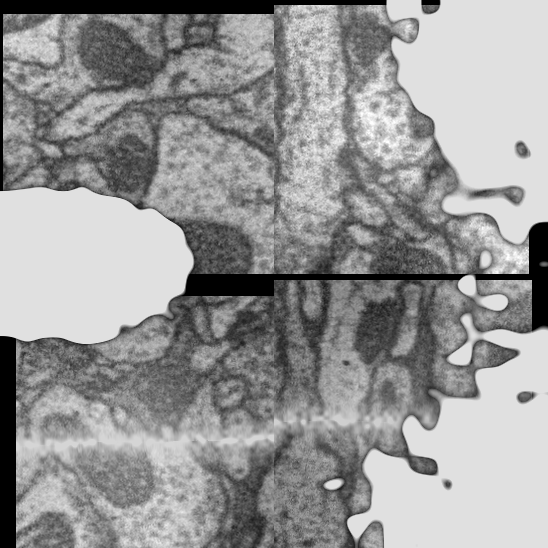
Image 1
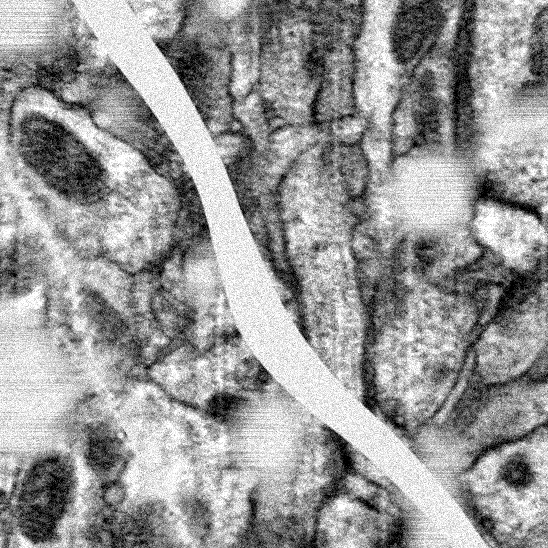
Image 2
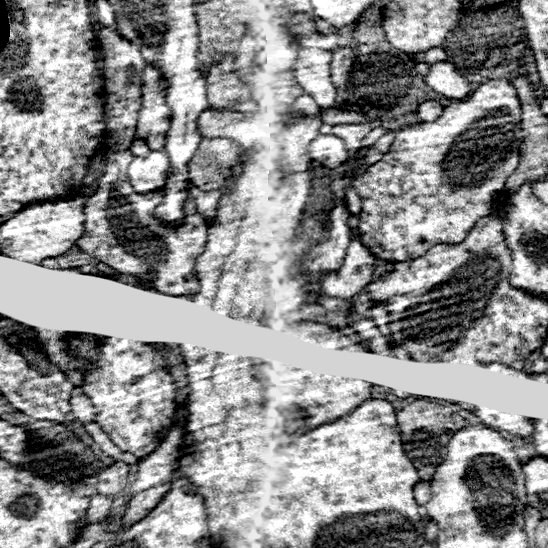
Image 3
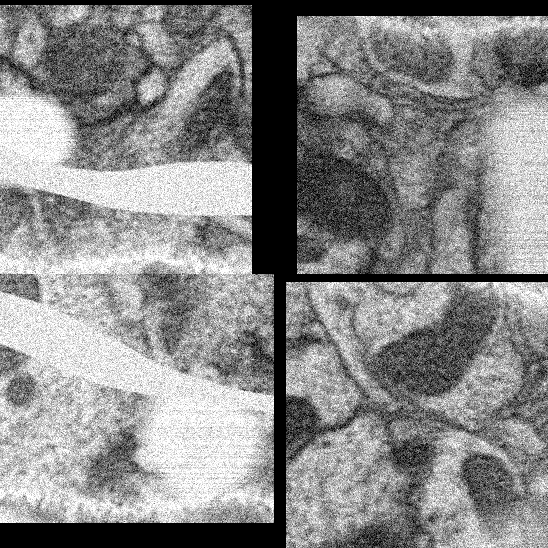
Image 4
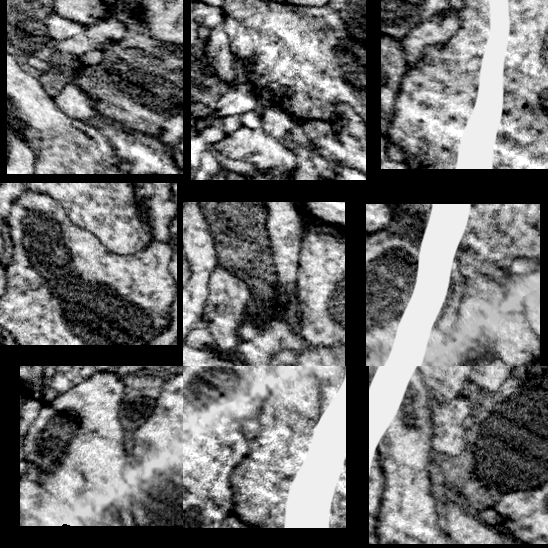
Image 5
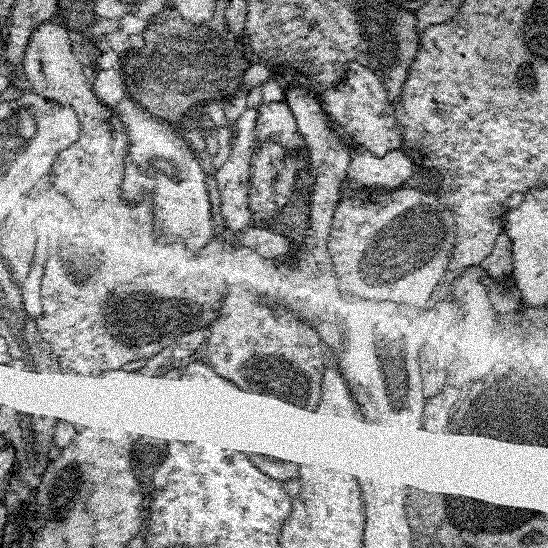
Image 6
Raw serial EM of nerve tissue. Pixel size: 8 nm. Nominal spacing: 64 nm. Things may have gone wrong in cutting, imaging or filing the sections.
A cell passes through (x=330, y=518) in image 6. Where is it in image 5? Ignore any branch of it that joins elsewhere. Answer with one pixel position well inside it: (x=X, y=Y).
(x=276, y=483)

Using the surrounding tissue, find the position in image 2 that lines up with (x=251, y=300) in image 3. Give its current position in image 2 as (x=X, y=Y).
(x=315, y=305)

